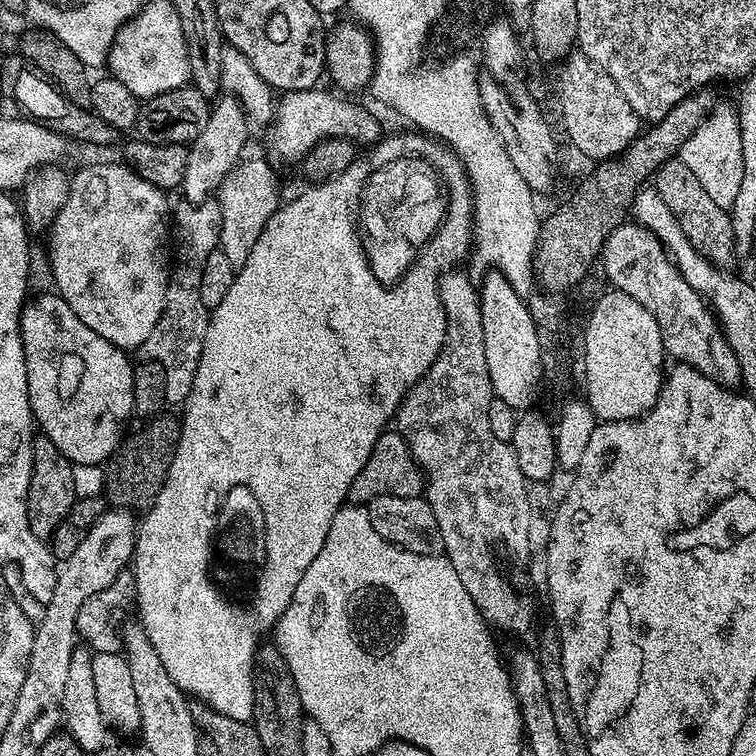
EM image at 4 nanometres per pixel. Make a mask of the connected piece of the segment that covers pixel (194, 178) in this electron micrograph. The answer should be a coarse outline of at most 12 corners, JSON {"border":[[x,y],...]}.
{"border":[[219,97],[180,188],[204,203],[243,157],[249,117]]}

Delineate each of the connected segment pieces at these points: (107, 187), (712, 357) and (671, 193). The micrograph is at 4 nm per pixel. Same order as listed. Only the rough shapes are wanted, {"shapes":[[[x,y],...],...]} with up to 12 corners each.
{"shapes":[[[123,162],[70,180],[55,291],[136,350],[170,279],[165,189]],[[649,228],[604,244],[615,291],[654,314],[665,353],[726,388],[740,363]],[[678,158],[654,174],[694,250],[733,267],[729,211]]]}

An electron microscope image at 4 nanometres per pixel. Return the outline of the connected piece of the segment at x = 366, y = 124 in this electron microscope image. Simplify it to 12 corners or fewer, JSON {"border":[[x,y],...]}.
{"border":[[319,87],[275,105],[268,148],[303,161],[320,140],[357,146],[380,124],[351,99]]}

